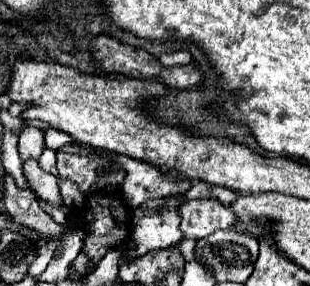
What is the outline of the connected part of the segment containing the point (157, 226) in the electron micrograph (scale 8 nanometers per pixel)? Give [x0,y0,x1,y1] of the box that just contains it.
[123,195,184,259]

